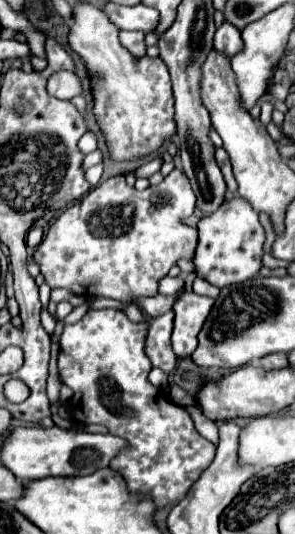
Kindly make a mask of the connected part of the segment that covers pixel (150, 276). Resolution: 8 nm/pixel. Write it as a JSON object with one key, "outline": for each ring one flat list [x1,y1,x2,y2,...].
{"outline":[[173,170,161,184,139,192,127,186,125,176,113,176,95,186,79,202,71,204,51,226,43,242,35,248,33,260,41,266,41,274,51,288,69,288,81,296,105,296,131,302,135,296,157,296,159,280,181,260,191,260,197,246,197,228,187,226,185,218,193,214,195,194,187,176]]}

